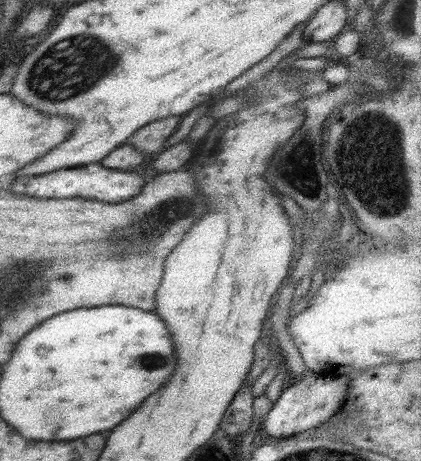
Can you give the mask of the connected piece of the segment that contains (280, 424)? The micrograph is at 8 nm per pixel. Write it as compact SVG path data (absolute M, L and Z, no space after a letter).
M311 374L288 380L278 398L272 402L271 410L266 414L260 428L269 436L285 438L304 435L313 428L324 426L346 401L348 378L344 374L336 376L337 378L331 378L327 375Z

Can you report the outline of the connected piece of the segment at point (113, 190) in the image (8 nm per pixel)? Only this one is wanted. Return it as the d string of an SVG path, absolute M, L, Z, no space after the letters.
M89 164L87 168L79 166L73 170L55 170L55 172L37 174L37 176L21 176L11 182L9 190L15 194L27 194L27 196L35 196L35 198L95 198L97 202L117 204L137 196L144 184L141 170L125 172L105 168L100 164Z

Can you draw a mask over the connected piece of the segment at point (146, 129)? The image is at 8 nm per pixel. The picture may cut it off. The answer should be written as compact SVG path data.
M167 116L139 127L131 136L124 140L124 144L130 144L135 150L145 154L155 154L163 150L163 144L167 137L171 136L178 128L181 116Z

